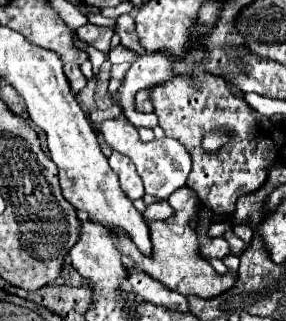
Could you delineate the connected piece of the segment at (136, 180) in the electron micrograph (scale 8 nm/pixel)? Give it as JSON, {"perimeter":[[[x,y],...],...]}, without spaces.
{"perimeter":[[[112,151],[110,155],[110,167],[116,171],[116,175],[120,177],[120,187],[122,191],[128,195],[128,199],[136,201],[136,199],[142,199],[144,197],[144,187],[142,187],[142,179],[140,175],[136,173],[134,165],[132,163],[122,163],[124,155],[122,153],[116,153]]]}

